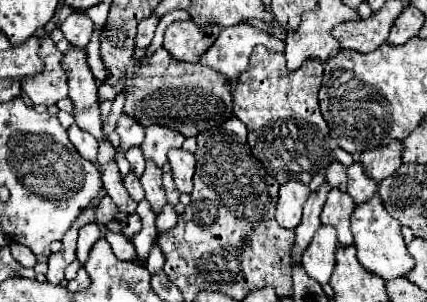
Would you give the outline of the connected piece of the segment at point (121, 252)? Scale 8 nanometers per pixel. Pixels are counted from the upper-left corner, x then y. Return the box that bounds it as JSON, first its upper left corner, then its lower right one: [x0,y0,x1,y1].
[105,230,135,260]

